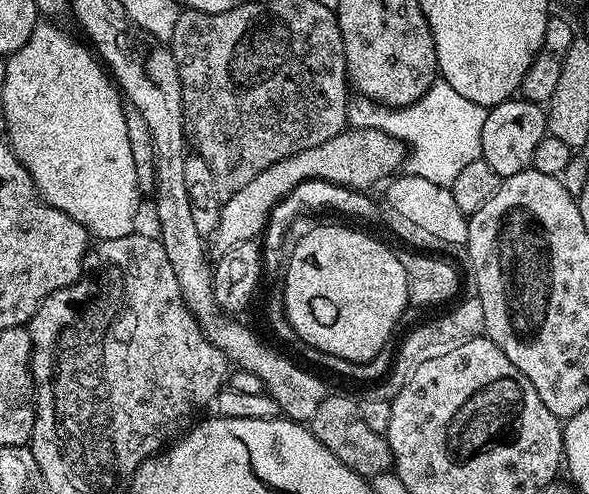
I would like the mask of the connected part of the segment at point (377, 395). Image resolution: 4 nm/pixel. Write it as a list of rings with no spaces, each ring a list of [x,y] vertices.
[[[469,296],[465,302],[459,302],[457,301],[451,307],[453,310],[449,314],[444,314],[441,318],[434,319],[433,322],[424,322],[421,326],[414,327],[405,336],[400,351],[398,349],[395,351],[392,369],[371,387],[373,390],[370,390],[370,396],[374,400],[392,403],[398,396],[398,392],[402,392],[402,388],[406,388],[406,384],[410,384],[414,372],[418,372],[420,365],[426,364],[426,360],[434,360],[434,356],[442,356],[456,345],[466,344],[466,340],[474,340],[484,334],[482,300],[475,296]]]

